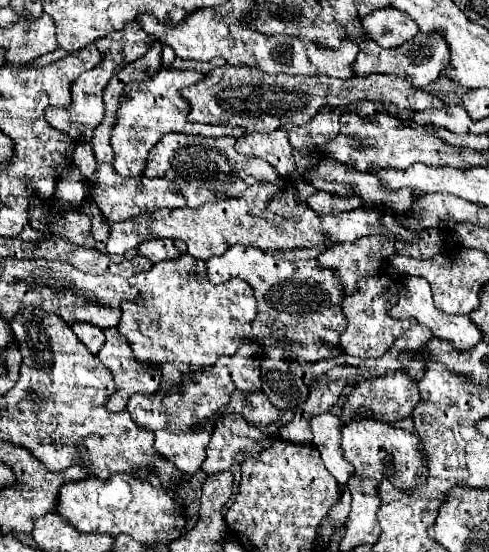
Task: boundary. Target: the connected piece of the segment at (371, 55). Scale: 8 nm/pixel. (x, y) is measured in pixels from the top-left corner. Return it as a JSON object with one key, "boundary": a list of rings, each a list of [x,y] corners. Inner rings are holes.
{"boundary":[[[418,32],[409,42],[396,48],[388,48],[388,50],[380,47],[373,40],[367,45],[360,42],[357,36],[348,34],[348,37],[359,45],[360,54],[354,64],[354,74],[358,74],[358,76],[394,74],[394,76],[408,80],[416,88],[424,88],[430,82],[434,82],[436,78],[440,78],[442,72],[446,72],[446,68],[450,66],[450,50],[446,48],[446,40],[442,40],[442,36],[438,36],[438,32],[430,32],[430,36],[426,36],[426,32]]]}

